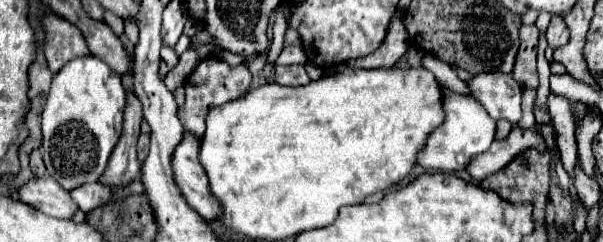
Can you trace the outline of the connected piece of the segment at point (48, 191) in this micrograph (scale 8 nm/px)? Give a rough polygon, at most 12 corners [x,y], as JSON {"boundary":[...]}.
{"boundary":[[52,177],[30,179],[20,201],[48,217],[72,219],[78,205]]}

